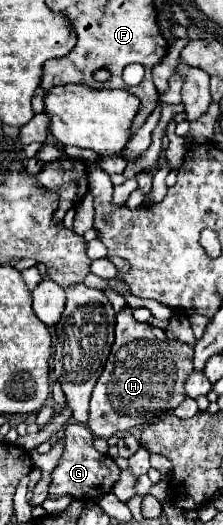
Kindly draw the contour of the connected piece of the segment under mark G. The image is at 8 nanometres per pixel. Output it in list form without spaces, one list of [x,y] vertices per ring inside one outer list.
[[[70,423],[64,429],[66,435],[66,447],[64,447],[64,455],[58,461],[58,467],[52,473],[52,483],[50,483],[50,493],[48,497],[60,497],[60,495],[72,495],[74,499],[98,499],[102,495],[106,495],[112,485],[118,481],[120,477],[120,467],[114,463],[112,457],[102,455],[94,449],[92,441],[94,435],[90,433],[90,429],[86,425],[80,423]]]

